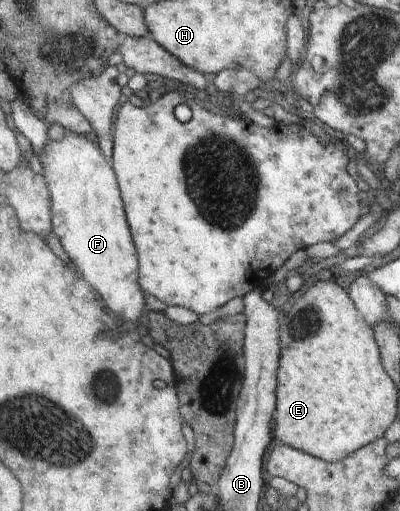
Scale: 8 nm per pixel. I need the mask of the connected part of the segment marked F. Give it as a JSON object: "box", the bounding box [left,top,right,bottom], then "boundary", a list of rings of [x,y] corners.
{"box":[40,130,149,328],"boundary":[[[66,130],[66,135],[61,141],[48,139],[49,144],[40,160],[45,170],[43,176],[47,180],[48,189],[52,195],[52,230],[71,262],[81,272],[81,276],[89,280],[89,284],[93,284],[93,288],[97,288],[101,296],[105,296],[105,304],[109,304],[109,308],[113,308],[117,316],[131,322],[131,326],[135,328],[139,324],[141,314],[147,315],[149,310],[145,305],[143,296],[145,292],[139,288],[139,249],[133,240],[132,229],[128,225],[115,169],[109,166],[109,161],[106,160],[100,148],[97,148],[91,140],[83,138],[83,134],[77,135]]]}

